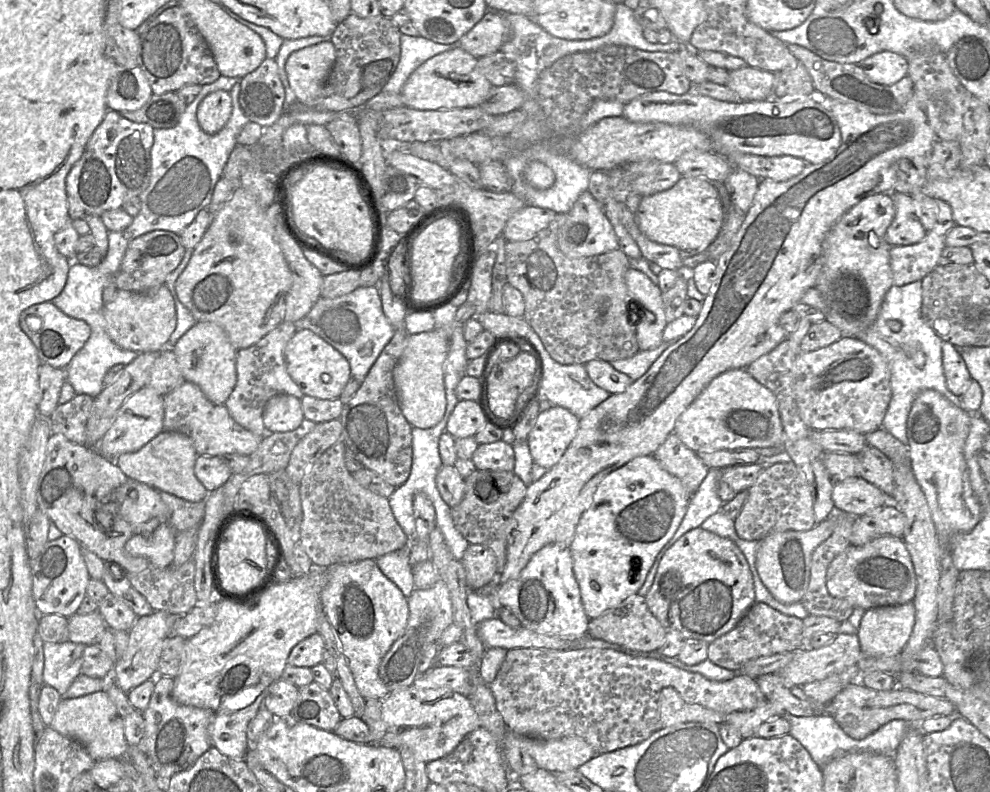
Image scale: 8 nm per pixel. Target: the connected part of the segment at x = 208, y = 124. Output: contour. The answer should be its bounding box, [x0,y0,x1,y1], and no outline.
[197,90,232,135]

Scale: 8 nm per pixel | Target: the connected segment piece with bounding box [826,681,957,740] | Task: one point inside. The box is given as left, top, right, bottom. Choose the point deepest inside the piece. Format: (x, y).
(860, 711)

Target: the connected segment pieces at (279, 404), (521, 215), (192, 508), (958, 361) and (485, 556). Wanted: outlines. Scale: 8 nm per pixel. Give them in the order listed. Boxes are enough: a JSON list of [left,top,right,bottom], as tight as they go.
[[263,395,303,433],[502,205,556,241],[159,491,205,532],[942,341,972,398],[461,544,497,591]]

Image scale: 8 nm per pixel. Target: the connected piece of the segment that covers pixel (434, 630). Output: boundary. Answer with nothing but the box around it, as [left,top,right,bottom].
[379,579,454,691]

